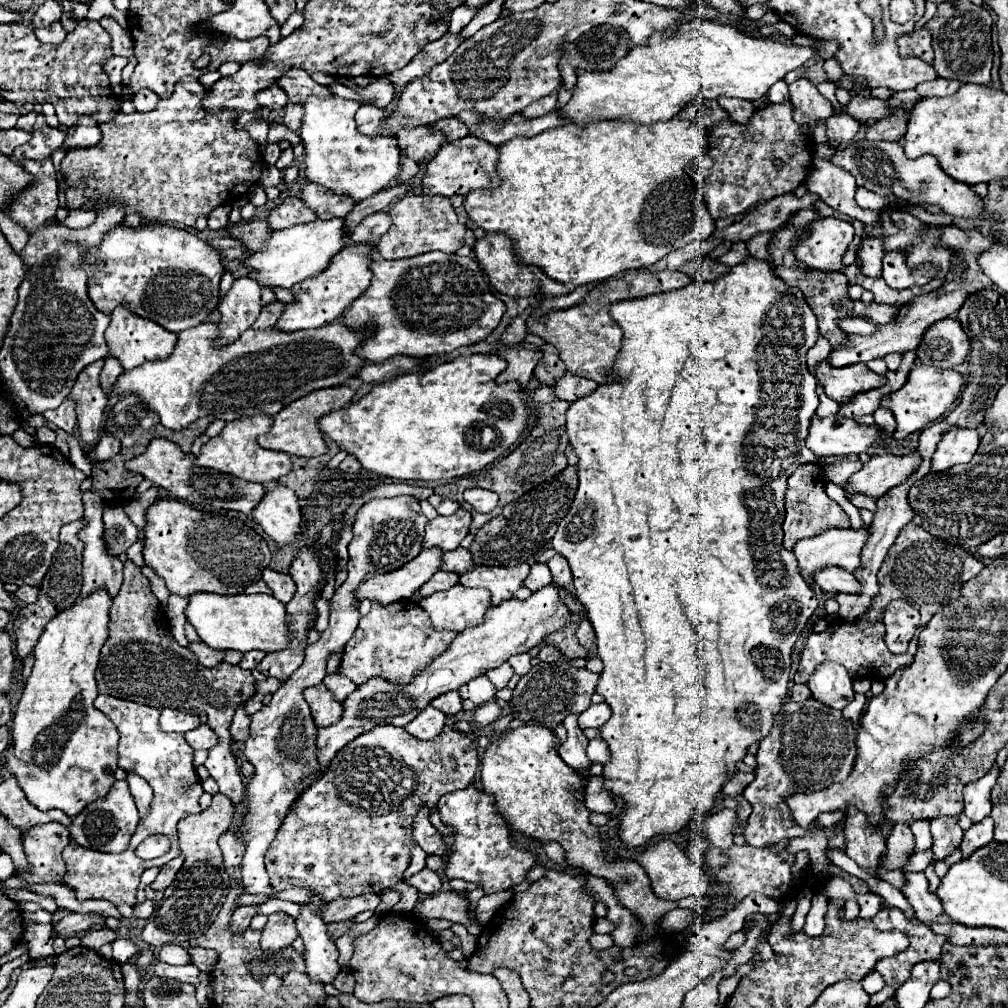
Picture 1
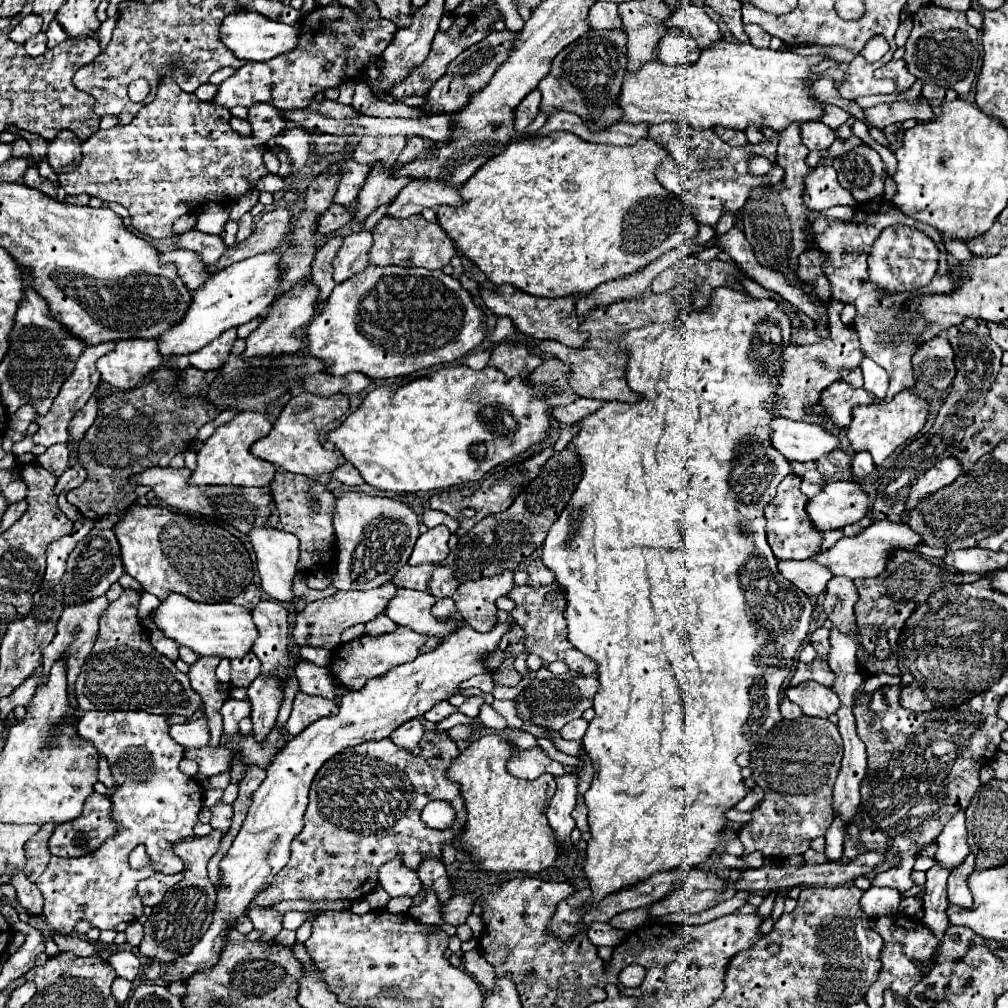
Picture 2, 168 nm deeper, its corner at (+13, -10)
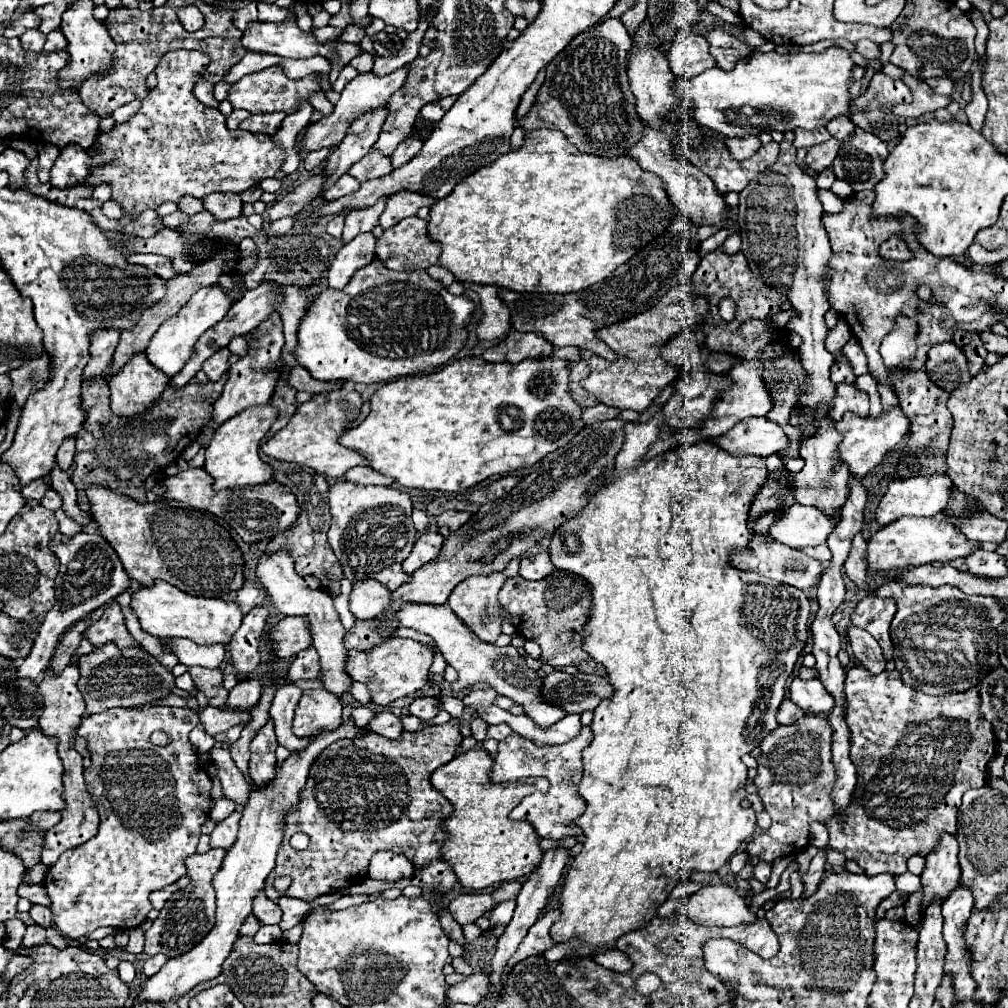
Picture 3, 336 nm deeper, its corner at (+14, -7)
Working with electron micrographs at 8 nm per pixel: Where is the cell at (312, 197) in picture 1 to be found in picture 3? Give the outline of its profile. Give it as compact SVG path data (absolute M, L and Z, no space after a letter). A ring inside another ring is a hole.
M338 213L338 215L334 215L334 217L328 221L326 231L328 231L332 237L340 237L340 235L342 235L342 227L344 227L344 215Z

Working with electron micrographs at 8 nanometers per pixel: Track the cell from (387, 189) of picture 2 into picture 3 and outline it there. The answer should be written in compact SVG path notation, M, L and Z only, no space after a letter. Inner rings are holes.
M380 197L376 201L376 205L370 205L370 207L364 207L364 209L350 209L346 213L346 223L344 223L342 239L344 241L350 241L358 233L372 231L372 227L378 223L380 213L384 211L386 201L388 201L388 197Z

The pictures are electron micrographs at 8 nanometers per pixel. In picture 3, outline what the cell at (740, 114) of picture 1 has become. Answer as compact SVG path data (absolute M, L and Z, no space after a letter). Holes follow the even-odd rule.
M748 135L748 137L726 137L726 147L734 155L734 159L742 161L742 159L752 157L762 147L762 143L754 135Z

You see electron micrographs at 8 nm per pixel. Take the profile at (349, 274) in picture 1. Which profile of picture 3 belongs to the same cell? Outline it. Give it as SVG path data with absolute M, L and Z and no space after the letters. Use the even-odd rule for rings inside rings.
M274 313L266 323L258 325L252 331L252 339L248 343L248 351L244 357L240 357L228 371L228 381L226 387L220 395L220 399L214 405L214 415L212 419L220 425L222 421L230 419L232 415L248 409L250 405L266 405L274 393L276 381L280 377L280 353L282 353L282 345L284 345L284 331L282 331L282 317L278 313Z

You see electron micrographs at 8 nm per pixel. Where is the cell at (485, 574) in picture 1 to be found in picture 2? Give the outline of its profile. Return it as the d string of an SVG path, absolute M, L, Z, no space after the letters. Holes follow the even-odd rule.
M507 570L499 576L465 582L453 594L455 608L459 610L463 620L477 632L487 632L497 624L495 600L513 588L511 574L513 572Z

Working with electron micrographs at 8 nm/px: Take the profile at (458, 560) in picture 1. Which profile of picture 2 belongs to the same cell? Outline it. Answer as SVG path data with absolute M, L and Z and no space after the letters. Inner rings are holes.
M423 564L423 566L403 566L399 574L391 580L397 588L411 588L411 590L427 590L427 582L431 580L431 570L433 564Z

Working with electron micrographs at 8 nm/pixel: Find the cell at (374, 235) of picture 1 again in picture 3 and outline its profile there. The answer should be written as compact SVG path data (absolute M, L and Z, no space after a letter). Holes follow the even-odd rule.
M360 233L352 241L344 243L330 263L328 285L332 289L344 287L354 275L354 271L358 271L374 259L374 245L376 239L372 233Z

